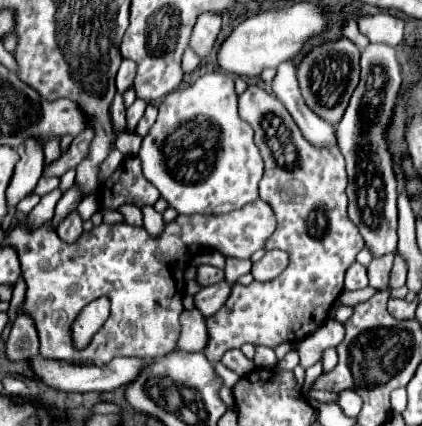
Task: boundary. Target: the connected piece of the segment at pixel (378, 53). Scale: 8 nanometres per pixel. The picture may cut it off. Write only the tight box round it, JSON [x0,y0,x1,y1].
[337,44,401,256]

